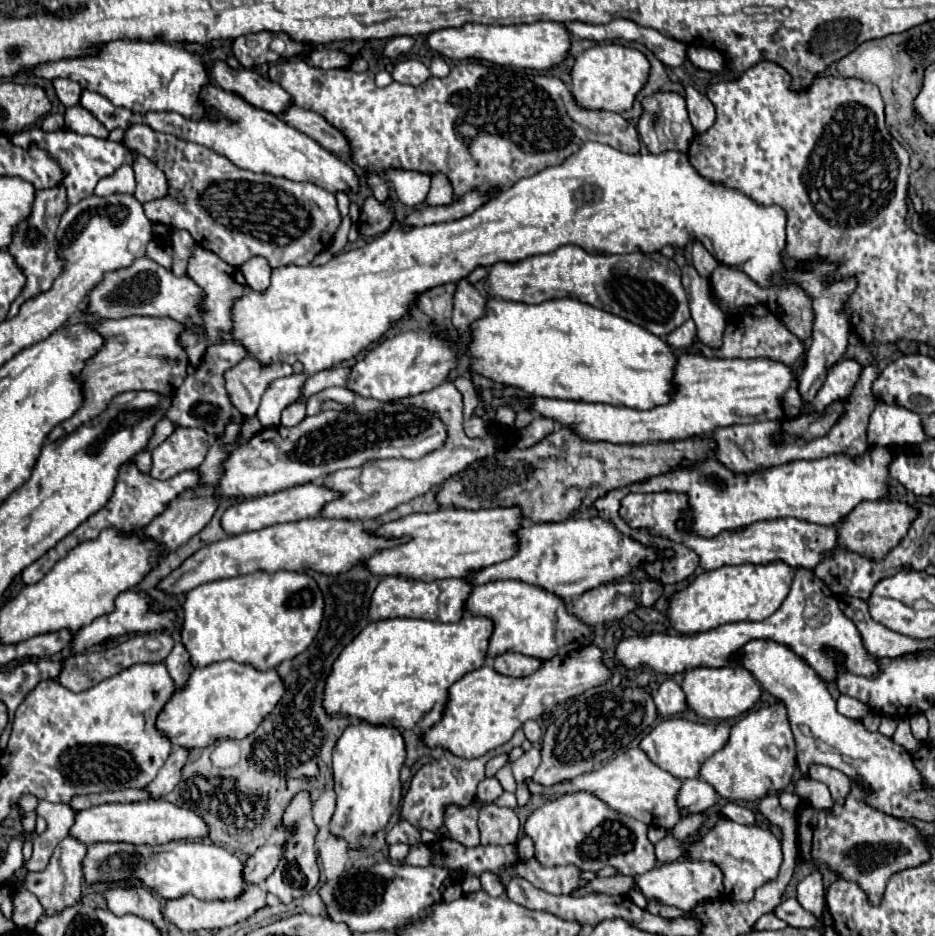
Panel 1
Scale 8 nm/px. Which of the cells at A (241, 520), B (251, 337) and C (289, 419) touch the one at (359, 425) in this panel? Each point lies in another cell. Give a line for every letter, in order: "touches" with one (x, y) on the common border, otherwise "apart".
A: touches (282, 489)
B: touches (272, 427)
C: touches (293, 425)

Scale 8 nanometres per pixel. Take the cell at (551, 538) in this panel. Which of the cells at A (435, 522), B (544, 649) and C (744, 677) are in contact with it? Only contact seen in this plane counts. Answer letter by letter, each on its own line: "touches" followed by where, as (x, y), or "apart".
A: touches (503, 559)
B: touches (525, 582)
C: apart

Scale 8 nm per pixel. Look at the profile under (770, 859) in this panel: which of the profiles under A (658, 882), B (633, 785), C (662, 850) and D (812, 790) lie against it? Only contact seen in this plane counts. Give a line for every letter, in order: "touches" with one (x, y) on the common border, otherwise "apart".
A: touches (714, 865)
B: touches (675, 823)
C: touches (678, 841)
D: apart

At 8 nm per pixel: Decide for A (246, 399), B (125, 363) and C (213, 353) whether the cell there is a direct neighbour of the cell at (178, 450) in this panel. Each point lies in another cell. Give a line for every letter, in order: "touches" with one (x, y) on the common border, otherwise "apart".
A: apart
B: apart
C: touches (196, 427)

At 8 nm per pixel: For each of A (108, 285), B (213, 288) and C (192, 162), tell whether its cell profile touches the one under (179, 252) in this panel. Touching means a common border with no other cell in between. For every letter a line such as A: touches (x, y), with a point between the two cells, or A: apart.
A: touches (177, 274)
B: touches (188, 258)
C: touches (189, 232)

